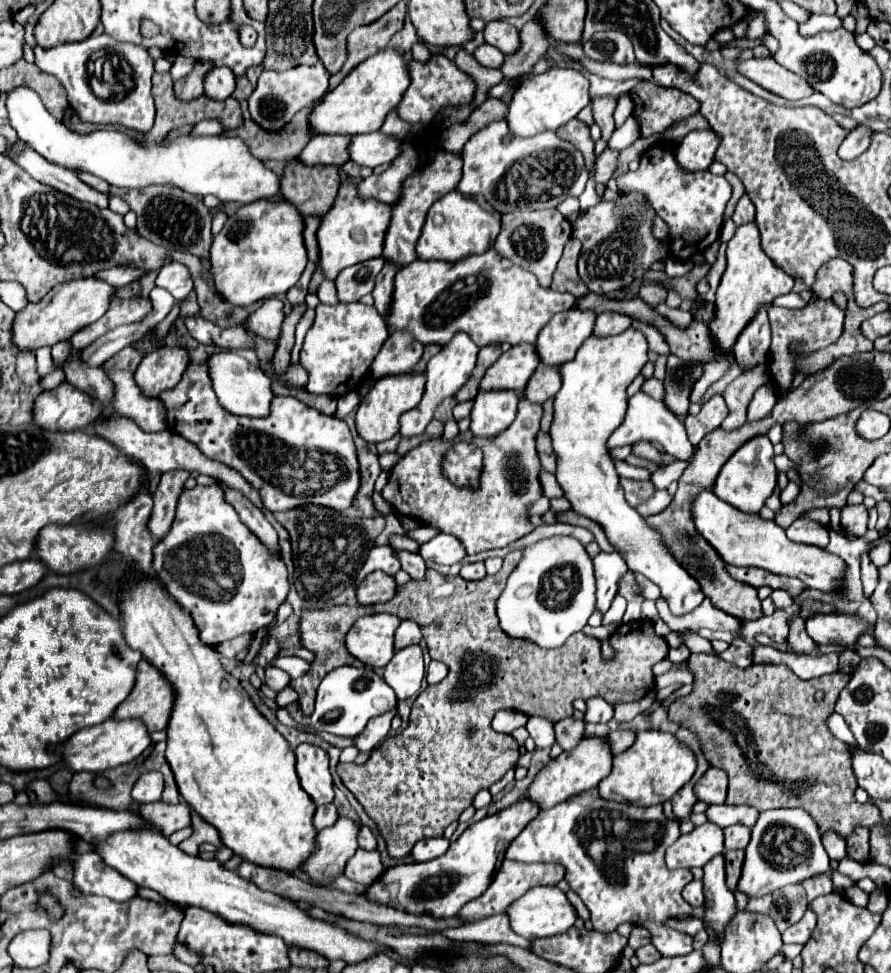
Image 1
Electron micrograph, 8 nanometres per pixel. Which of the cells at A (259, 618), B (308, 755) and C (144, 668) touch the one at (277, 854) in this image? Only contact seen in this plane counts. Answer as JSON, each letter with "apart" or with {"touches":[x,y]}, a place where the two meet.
{"A":{"touches":[192,619]},"B":{"touches":[299,780]},"C":{"touches":[170,685]}}

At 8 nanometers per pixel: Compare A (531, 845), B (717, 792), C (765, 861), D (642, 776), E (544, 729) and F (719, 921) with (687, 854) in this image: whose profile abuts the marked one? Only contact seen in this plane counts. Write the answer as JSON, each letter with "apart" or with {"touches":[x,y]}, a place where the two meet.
{"A":{"touches":[664,858]},"B":"apart","C":"apart","D":"apart","E":"apart","F":{"touches":[712,858]}}

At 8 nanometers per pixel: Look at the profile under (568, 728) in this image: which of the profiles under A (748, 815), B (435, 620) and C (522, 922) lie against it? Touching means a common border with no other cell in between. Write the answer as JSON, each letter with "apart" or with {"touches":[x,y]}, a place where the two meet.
{"A":"apart","B":{"touches":[562,718]},"C":"apart"}

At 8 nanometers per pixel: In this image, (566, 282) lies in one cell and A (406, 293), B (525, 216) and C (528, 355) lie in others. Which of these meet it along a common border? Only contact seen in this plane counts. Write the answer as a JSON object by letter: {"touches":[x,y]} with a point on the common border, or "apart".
{"A":{"touches":[563,292]},"B":{"touches":[558,260]},"C":"apart"}

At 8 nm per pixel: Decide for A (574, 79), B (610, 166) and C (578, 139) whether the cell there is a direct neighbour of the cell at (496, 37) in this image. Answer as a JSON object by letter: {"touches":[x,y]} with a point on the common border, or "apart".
{"A":"apart","B":"apart","C":"apart"}

